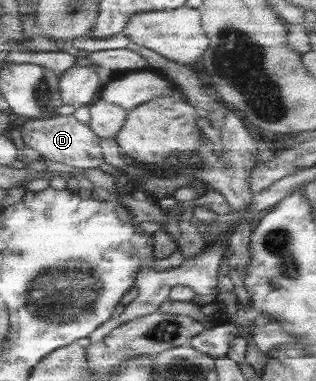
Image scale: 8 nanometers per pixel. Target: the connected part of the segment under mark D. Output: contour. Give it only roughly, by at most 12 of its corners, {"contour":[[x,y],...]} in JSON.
{"contour":[[73,114],[30,119],[26,145],[50,164],[104,165],[101,136]]}

